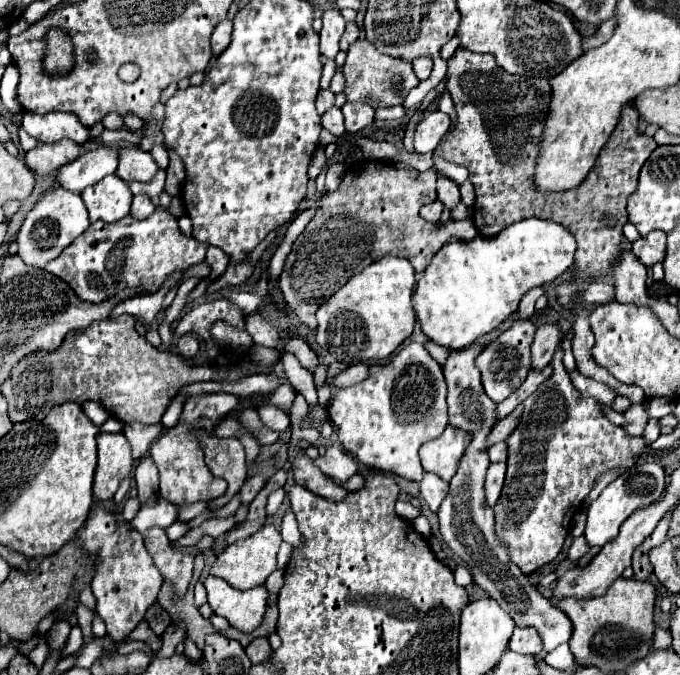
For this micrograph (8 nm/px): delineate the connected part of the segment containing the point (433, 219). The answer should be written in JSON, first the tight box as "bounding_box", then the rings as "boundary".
{"bounding_box":[420,201,444,223],"boundary":[[[434,201],[434,203],[424,205],[420,209],[420,217],[426,219],[428,223],[438,223],[440,221],[440,215],[442,215],[442,209],[444,209],[444,205],[440,201]]]}

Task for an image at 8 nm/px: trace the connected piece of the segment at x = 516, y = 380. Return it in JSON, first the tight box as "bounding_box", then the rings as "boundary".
{"bounding_box":[476,319,536,403],"boundary":[[[518,319],[518,321],[514,321],[514,325],[510,329],[506,329],[496,341],[492,341],[478,355],[476,367],[482,373],[482,387],[492,401],[496,401],[496,403],[504,401],[508,395],[512,395],[524,383],[528,369],[530,369],[530,345],[534,339],[534,331],[536,331],[536,327],[530,321]]]}

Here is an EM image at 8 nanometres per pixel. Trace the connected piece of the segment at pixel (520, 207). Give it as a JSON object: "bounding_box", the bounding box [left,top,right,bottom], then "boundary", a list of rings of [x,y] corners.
{"bounding_box":[442,49,658,403],"boundary":[[[456,49],[454,57],[448,59],[446,87],[448,87],[448,91],[452,95],[452,101],[454,101],[456,121],[454,121],[454,127],[448,131],[448,135],[442,141],[442,157],[446,161],[450,161],[450,163],[464,165],[470,171],[470,181],[474,183],[474,189],[476,189],[476,203],[472,207],[474,209],[472,221],[474,221],[478,233],[486,235],[486,237],[492,237],[500,229],[506,229],[508,225],[512,225],[514,221],[522,221],[526,217],[538,217],[538,219],[550,219],[554,223],[560,223],[562,227],[566,227],[576,237],[578,249],[576,249],[576,263],[574,263],[574,269],[576,269],[574,281],[568,281],[568,283],[562,283],[562,285],[556,287],[558,303],[572,309],[574,315],[576,315],[574,329],[572,329],[574,331],[572,349],[574,349],[574,357],[576,357],[576,367],[584,377],[592,377],[596,381],[602,381],[602,383],[610,385],[618,395],[630,397],[632,403],[644,401],[646,397],[644,397],[642,389],[638,389],[636,385],[618,385],[618,381],[614,381],[614,377],[610,377],[610,373],[606,369],[596,365],[596,361],[592,357],[594,333],[590,331],[590,325],[588,325],[590,311],[586,311],[584,307],[574,303],[574,301],[580,301],[580,291],[586,289],[586,283],[592,283],[598,277],[610,273],[612,263],[620,253],[622,227],[628,221],[628,213],[626,213],[628,197],[638,187],[638,173],[640,173],[644,161],[658,147],[652,141],[652,137],[638,131],[638,125],[640,125],[638,111],[634,107],[626,107],[626,111],[622,111],[622,121],[618,123],[618,127],[614,129],[610,141],[606,143],[606,147],[598,155],[596,167],[590,171],[588,179],[578,189],[548,195],[548,193],[536,191],[532,187],[532,173],[534,173],[536,155],[538,155],[538,147],[540,147],[540,137],[542,137],[542,129],[544,129],[544,115],[548,111],[548,103],[550,103],[550,97],[552,97],[552,89],[548,85],[548,79],[530,79],[530,77],[522,77],[522,75],[510,75],[504,69],[498,69],[494,57],[490,57],[488,53],[478,55],[478,53],[470,53],[468,49]]]}

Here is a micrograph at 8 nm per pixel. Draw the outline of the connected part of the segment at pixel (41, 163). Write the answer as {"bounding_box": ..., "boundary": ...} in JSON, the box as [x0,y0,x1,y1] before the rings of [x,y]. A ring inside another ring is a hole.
{"bounding_box":[26,139,80,175],"boundary":[[[62,139],[58,143],[38,143],[32,151],[26,153],[26,167],[38,175],[50,175],[58,167],[74,161],[80,153],[80,145],[74,141]]]}

